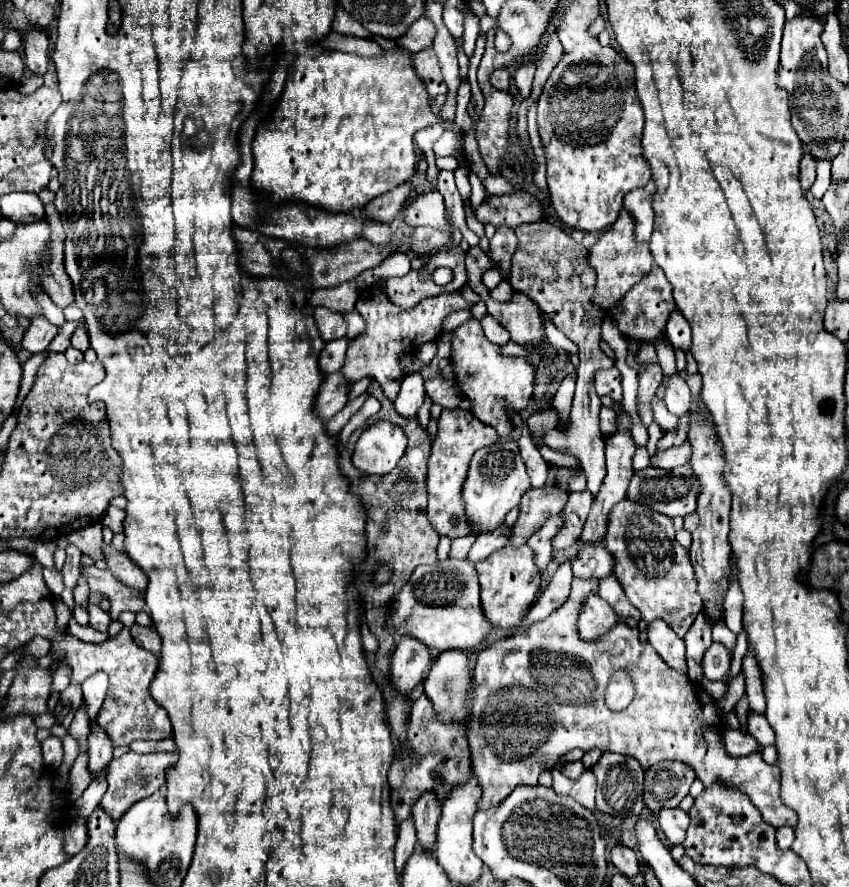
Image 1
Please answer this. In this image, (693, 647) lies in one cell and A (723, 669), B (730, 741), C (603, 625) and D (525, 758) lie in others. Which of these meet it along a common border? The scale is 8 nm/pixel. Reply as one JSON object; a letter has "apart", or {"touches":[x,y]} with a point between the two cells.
{"A":{"touches":[703,657]},"B":"apart","C":"apart","D":{"touches":[692,680]}}

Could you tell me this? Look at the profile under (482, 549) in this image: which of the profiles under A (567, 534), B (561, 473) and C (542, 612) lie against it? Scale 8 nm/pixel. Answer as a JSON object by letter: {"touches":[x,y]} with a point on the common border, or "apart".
{"A":"apart","B":{"touches":[508,536]},"C":"apart"}

